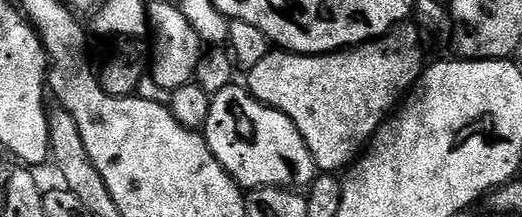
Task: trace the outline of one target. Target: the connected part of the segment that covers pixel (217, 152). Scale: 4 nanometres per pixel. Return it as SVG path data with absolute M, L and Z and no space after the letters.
M241 85L229 86L211 97L204 137L212 156L216 156L216 160L220 160L220 164L234 177L235 182L247 191L259 190L265 186L306 188L316 177L314 161L300 132L296 132L296 124L292 124L284 112L276 112L271 106L257 102L250 95L249 89Z

